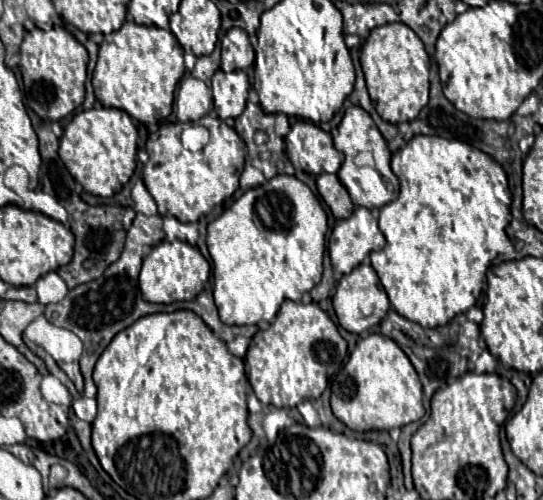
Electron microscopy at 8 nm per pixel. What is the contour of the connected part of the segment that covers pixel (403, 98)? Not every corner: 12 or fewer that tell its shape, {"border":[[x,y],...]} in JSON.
{"border":[[406,24],[370,32],[360,62],[382,120],[428,104],[429,60]]}

